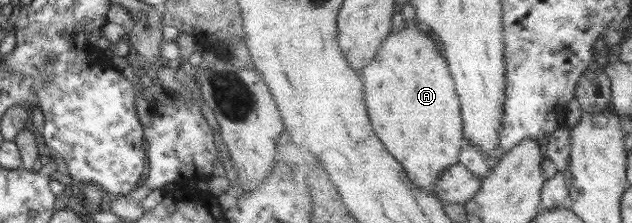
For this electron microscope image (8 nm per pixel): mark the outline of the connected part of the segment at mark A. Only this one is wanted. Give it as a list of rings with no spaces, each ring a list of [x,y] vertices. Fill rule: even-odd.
[[[409,21],[404,27],[392,32],[383,41],[379,52],[370,65],[362,70],[365,83],[367,110],[376,135],[385,143],[387,150],[405,167],[409,178],[421,188],[437,191],[437,181],[444,170],[456,165],[466,143],[463,105],[456,89],[455,78],[446,57],[438,51],[433,36],[425,32],[418,21]]]

